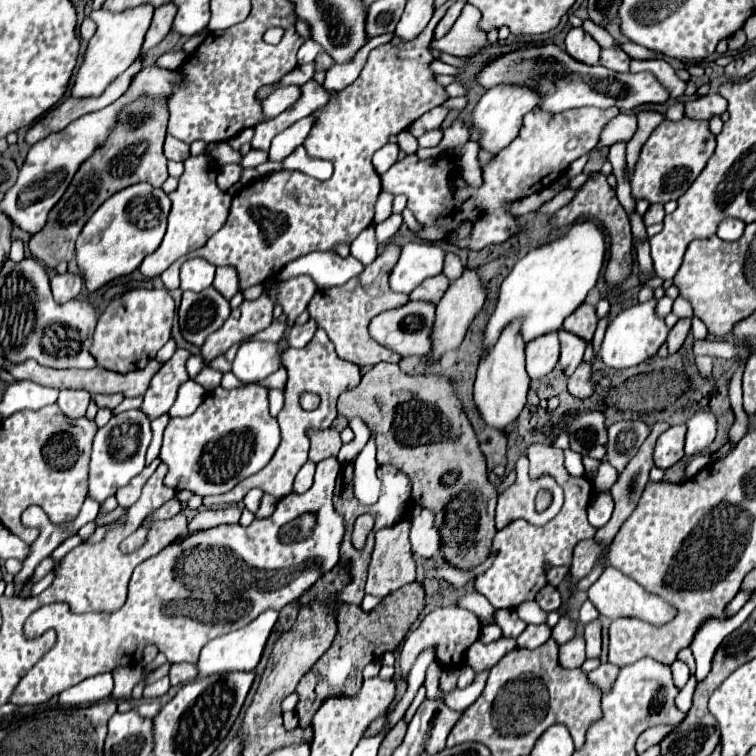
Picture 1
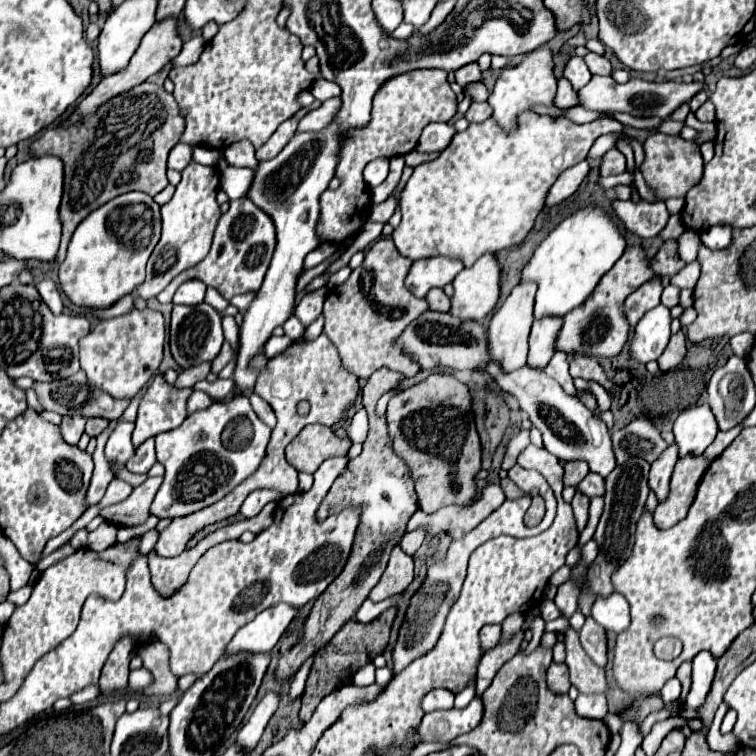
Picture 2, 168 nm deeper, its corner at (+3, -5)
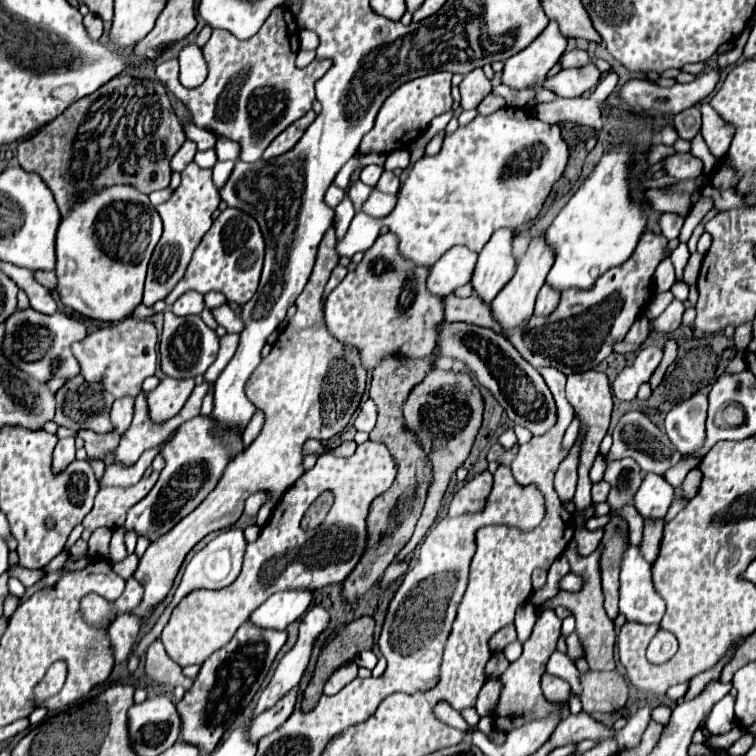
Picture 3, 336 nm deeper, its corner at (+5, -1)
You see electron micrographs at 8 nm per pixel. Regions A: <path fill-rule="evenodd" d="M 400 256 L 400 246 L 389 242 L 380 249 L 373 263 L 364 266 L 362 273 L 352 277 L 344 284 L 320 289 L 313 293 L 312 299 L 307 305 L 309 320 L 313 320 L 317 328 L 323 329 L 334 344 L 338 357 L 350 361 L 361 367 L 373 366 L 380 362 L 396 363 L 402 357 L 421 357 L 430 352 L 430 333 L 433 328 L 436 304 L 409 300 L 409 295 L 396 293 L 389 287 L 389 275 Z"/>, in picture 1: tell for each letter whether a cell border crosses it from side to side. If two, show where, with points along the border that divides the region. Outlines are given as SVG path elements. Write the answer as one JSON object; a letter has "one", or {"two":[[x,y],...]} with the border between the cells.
{"A":{"two":[[409,300],[379,312],[368,324],[368,333],[401,357]]}}

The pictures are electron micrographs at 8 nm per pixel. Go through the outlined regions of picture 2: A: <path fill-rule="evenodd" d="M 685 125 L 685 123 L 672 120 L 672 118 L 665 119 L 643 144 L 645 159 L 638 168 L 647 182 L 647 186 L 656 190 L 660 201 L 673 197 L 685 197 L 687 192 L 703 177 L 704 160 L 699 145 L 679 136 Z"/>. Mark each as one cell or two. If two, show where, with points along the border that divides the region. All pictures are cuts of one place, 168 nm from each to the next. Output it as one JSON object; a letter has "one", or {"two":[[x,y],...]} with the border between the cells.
{"A":{"two":[[655,131],[669,135],[678,135]]}}

